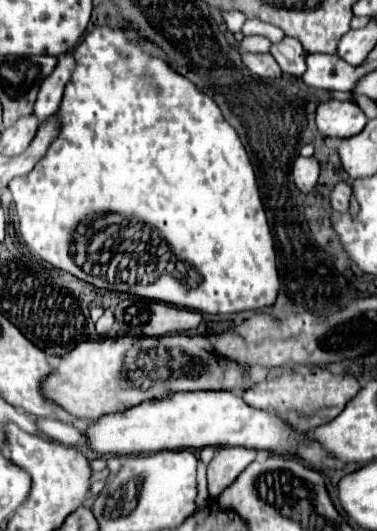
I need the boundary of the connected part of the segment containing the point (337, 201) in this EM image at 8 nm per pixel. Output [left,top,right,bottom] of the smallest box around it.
[330,183,352,213]

